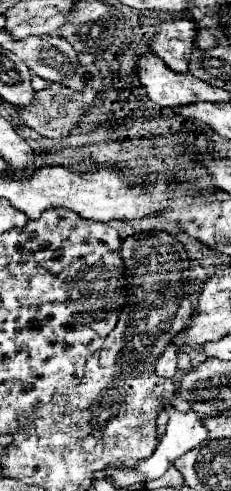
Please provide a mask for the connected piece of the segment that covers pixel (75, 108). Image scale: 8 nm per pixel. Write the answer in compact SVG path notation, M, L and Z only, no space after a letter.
M54 82L54 84L48 84L44 90L34 92L32 106L18 108L18 114L20 114L20 122L24 126L36 130L40 136L64 140L70 136L70 130L80 122L80 118L86 114L86 110L90 108L90 104L94 100L96 100L96 94L90 88L86 88L82 92L74 92L74 90Z

